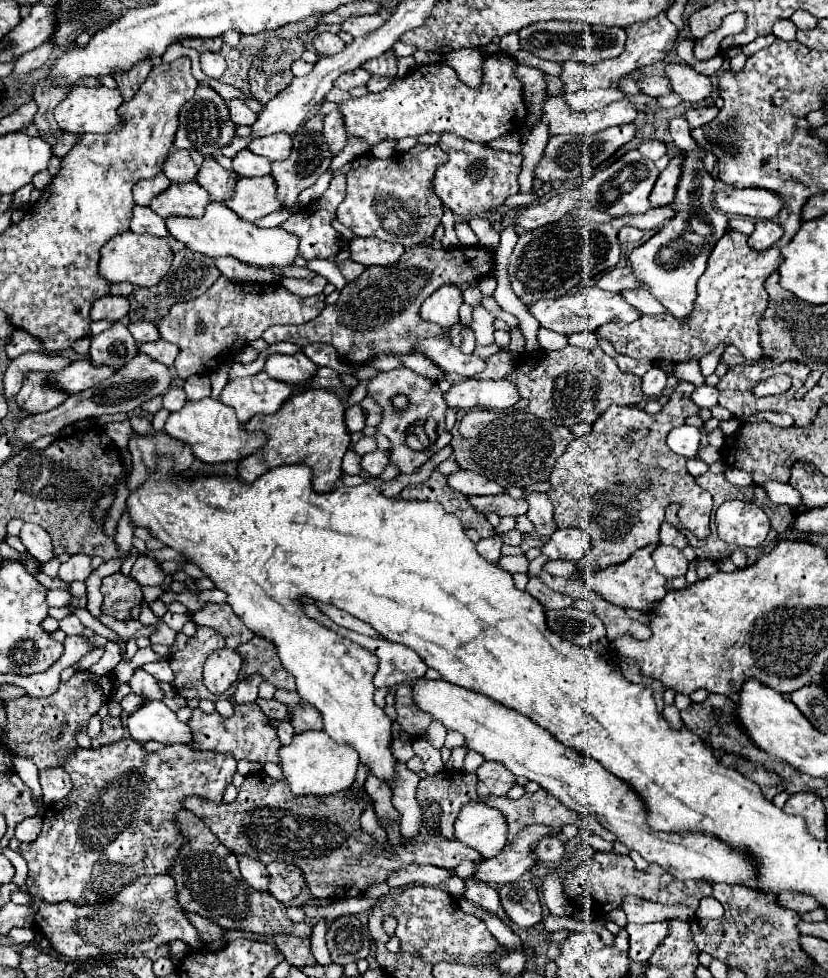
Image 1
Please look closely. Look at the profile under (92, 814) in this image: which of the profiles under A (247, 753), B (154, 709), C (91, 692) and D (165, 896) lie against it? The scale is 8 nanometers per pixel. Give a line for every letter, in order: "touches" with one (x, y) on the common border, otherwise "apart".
A: touches (214, 751)
B: touches (178, 743)
C: touches (68, 755)
D: touches (102, 900)

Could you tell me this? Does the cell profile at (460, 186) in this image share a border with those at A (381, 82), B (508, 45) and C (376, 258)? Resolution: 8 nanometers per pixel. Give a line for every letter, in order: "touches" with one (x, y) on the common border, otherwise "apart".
A: apart
B: apart
C: apart

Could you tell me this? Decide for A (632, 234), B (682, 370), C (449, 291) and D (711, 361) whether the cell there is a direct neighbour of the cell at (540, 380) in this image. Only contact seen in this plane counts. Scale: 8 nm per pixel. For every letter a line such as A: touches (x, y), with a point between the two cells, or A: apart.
A: apart
B: apart
C: apart
D: apart

